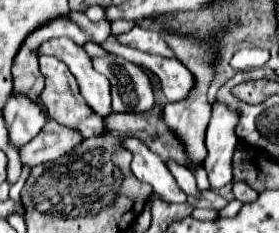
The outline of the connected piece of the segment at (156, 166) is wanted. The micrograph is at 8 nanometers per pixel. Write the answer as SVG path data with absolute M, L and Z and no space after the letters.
M126 138L124 144L134 154L132 172L140 182L148 182L152 186L152 192L158 194L168 204L186 202L186 194L178 188L174 176L156 154L152 154L142 142L134 138Z

